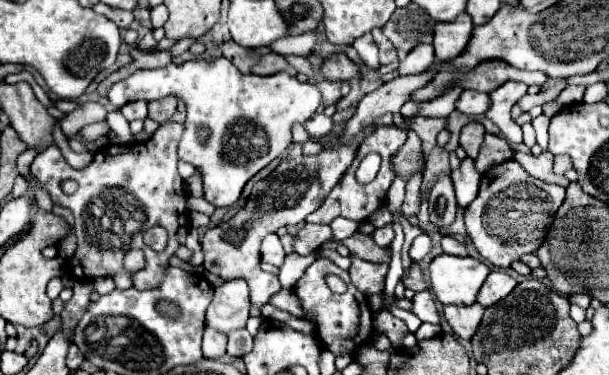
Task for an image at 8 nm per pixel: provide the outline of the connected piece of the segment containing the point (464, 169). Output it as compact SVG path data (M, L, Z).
M467 157L463 159L461 167L457 171L451 173L453 185L455 185L455 193L457 193L457 203L461 209L467 209L467 205L475 199L477 189L479 189L479 179L481 175L475 171L473 161Z

